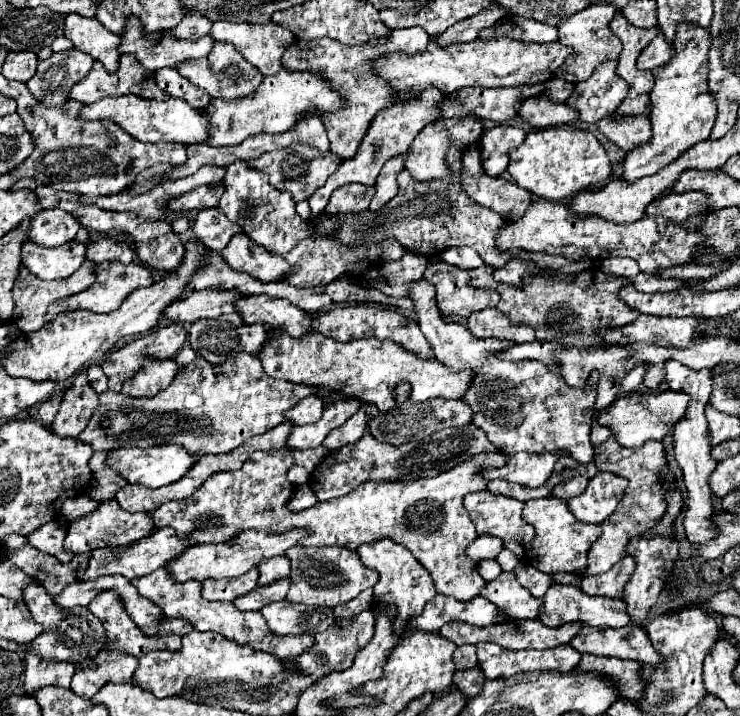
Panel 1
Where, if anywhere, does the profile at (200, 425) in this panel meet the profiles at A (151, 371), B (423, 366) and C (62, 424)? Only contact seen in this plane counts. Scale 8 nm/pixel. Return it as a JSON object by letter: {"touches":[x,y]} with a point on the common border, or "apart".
{"A":{"touches":[151,396]},"B":{"touches":[283,378]},"C":{"touches":[91,415]}}

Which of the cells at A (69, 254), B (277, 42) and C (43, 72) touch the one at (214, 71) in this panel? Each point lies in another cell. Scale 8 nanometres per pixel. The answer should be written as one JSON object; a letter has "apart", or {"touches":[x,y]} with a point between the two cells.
{"A":"apart","B":{"touches":[241,55]},"C":"apart"}

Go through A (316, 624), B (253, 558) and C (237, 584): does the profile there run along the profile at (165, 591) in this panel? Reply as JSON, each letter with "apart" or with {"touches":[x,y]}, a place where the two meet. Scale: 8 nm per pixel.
{"A":{"touches":[281,634]},"B":{"touches":[178,580]},"C":{"touches":[212,600]}}

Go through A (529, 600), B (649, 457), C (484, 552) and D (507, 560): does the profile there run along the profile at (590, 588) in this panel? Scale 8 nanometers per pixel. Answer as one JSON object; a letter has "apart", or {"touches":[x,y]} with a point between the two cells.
{"A":"apart","B":{"touches":[606,570]},"C":"apart","D":"apart"}

